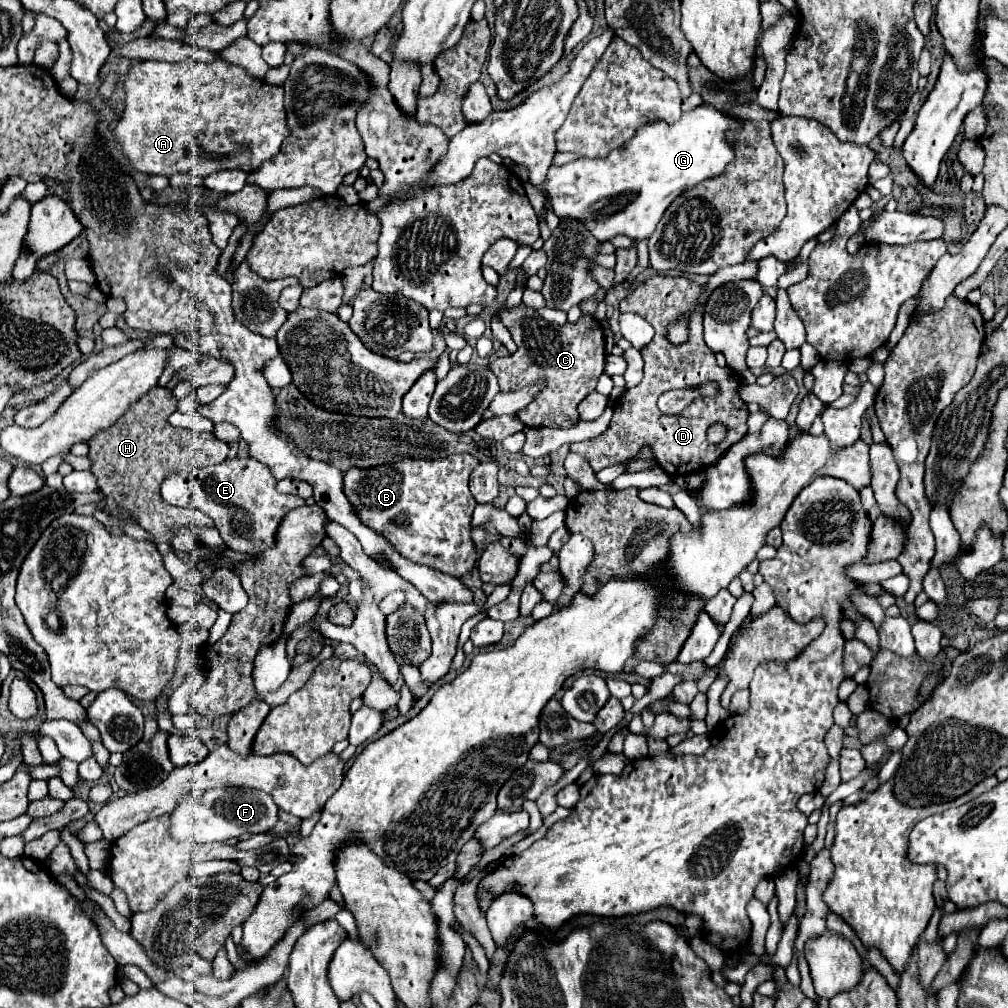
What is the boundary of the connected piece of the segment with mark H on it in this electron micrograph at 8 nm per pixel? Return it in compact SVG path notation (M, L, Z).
M154 387L144 399L140 399L108 433L94 437L90 445L90 461L92 473L98 479L98 489L104 495L100 505L82 505L76 507L78 515L92 515L96 509L104 513L116 509L130 509L140 527L144 527L156 541L168 541L172 537L170 529L184 525L208 525L214 527L204 513L194 509L180 509L164 505L160 497L160 485L166 477L176 472L189 472L195 467L217 465L228 457L228 443L212 437L212 433L198 433L190 429L176 429L168 425L168 415L176 411L178 401L172 397L168 389Z

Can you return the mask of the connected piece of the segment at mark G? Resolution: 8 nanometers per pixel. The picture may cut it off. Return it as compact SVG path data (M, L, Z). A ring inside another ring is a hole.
M700 105L672 125L666 121L642 125L636 137L628 141L628 147L614 149L606 159L584 157L566 165L550 165L544 185L552 193L554 213L560 219L584 223L600 243L612 241L616 235L626 235L634 241L648 239L662 213L684 189L724 171L734 157L724 131L740 129L740 125L742 121Z

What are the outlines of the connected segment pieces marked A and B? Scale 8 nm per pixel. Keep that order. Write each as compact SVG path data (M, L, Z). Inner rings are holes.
M184 59L180 63L142 61L128 71L124 89L126 107L116 125L116 137L130 163L138 171L150 175L170 177L174 173L194 173L208 177L224 169L244 169L244 173L250 173L258 169L262 161L274 157L282 141L290 135L282 85L260 81L248 75L246 69L222 59L212 63L202 63L198 59Z
M464 453L464 455L452 455L436 461L404 459L394 465L380 465L368 471L352 467L344 475L344 493L352 501L352 507L360 513L360 519L368 523L372 529L376 529L380 535L384 535L400 555L420 565L428 565L442 573L460 577L474 567L478 557L474 543L470 539L470 531L472 531L470 517L476 507L476 499L468 489L468 477L476 465L478 459Z

